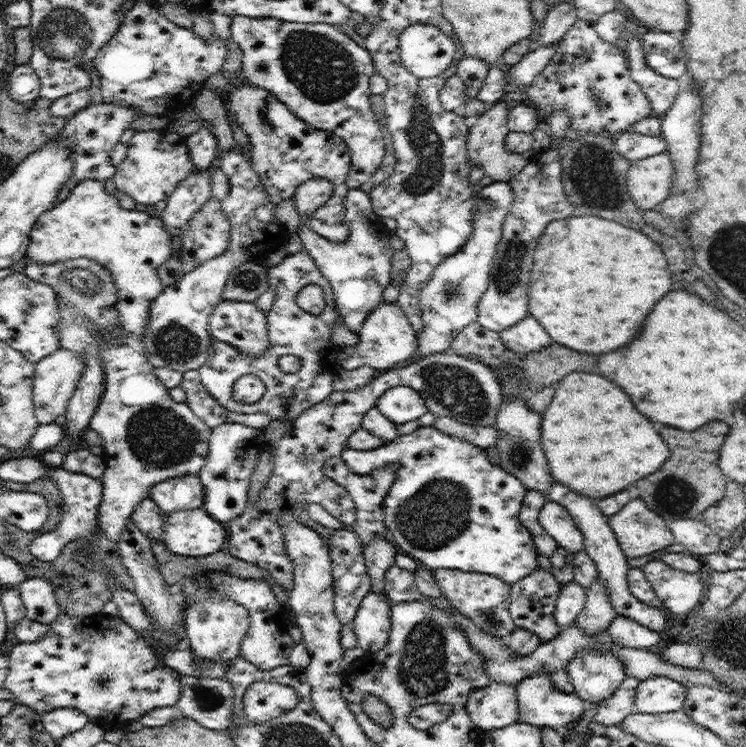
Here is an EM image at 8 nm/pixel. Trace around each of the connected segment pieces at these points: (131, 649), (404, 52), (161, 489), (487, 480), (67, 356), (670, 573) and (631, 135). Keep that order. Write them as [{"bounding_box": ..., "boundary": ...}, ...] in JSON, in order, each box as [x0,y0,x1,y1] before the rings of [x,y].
[{"bounding_box":[4,612,182,731],"boundary":[[[60,612],[58,613],[58,617],[49,625],[49,628],[46,634],[34,642],[19,642],[14,646],[10,656],[8,656],[10,657],[10,668],[8,668],[8,674],[6,674],[4,688],[14,694],[14,700],[16,702],[28,706],[30,710],[34,708],[34,712],[42,715],[50,712],[50,710],[56,710],[56,708],[76,708],[76,710],[82,710],[90,721],[98,722],[98,726],[102,726],[105,731],[108,731],[124,729],[130,721],[140,720],[150,710],[163,706],[175,706],[178,699],[180,699],[180,693],[182,693],[180,674],[172,666],[166,666],[164,660],[160,660],[156,656],[154,648],[148,644],[147,640],[142,638],[134,628],[123,623],[119,617],[107,618],[100,612],[95,617],[84,618],[82,616],[70,616],[69,614]]]},{"bounding_box":[400,23,455,78],"boundary":[[[414,23],[400,33],[400,62],[418,78],[442,74],[455,58],[452,38],[430,23]]]},{"bounding_box":[149,475,204,513],"boundary":[[[198,475],[168,478],[149,489],[149,497],[164,513],[192,510],[204,504],[204,486]]]},{"bounding_box":[341,426,539,585],"boundary":[[[418,426],[414,432],[398,435],[392,442],[378,448],[356,450],[346,447],[341,457],[357,474],[372,473],[373,470],[384,470],[390,464],[398,464],[383,504],[386,528],[397,548],[401,548],[420,566],[433,571],[446,568],[490,574],[509,585],[521,581],[539,568],[534,538],[519,519],[527,489],[500,465],[492,464],[485,449],[468,440],[448,436],[435,426]]]},{"bounding_box":[32,349,85,425],"boundary":[[[60,349],[35,364],[35,374],[32,382],[34,413],[39,425],[55,423],[56,418],[67,412],[68,402],[74,395],[79,384],[85,361],[80,355]]]},{"bounding_box":[641,560,704,614],"boundary":[[[662,560],[648,561],[641,567],[664,608],[674,614],[686,614],[704,598],[699,572],[684,572]]]},{"bounding_box":[616,130,668,162],"boundary":[[[626,130],[618,134],[616,148],[630,162],[635,162],[666,151],[668,143],[662,135],[650,136],[634,130]]]}]

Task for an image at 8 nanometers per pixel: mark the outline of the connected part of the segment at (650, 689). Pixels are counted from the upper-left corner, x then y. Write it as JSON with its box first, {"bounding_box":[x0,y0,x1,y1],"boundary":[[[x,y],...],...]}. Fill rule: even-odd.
{"bounding_box":[635,675,686,714],"boundary":[[[654,675],[642,679],[636,687],[635,712],[656,714],[682,711],[686,688],[666,676]]]}

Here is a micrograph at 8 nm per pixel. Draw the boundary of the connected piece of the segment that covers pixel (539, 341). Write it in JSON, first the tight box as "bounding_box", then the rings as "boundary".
{"bounding_box":[500,314,552,360],"boundary":[[[530,314],[526,318],[522,318],[518,324],[500,331],[500,336],[502,341],[511,350],[514,350],[521,360],[530,352],[537,352],[552,342],[550,336],[540,326],[540,322],[534,320]]]}

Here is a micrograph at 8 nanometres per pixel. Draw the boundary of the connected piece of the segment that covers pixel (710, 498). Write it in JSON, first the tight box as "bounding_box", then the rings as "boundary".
{"bounding_box":[636,422,728,521],"boundary":[[[708,422],[694,432],[664,428],[660,434],[670,448],[670,458],[658,472],[646,476],[642,486],[636,482],[640,498],[644,496],[644,502],[662,518],[672,518],[674,521],[702,519],[702,513],[709,506],[724,498],[726,477],[718,468],[718,454],[728,436],[728,426],[724,422]]]}

